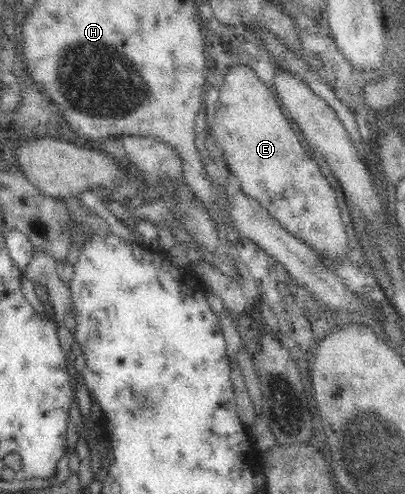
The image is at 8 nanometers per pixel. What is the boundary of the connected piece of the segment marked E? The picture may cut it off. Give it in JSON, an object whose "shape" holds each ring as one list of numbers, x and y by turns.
{"shape":[[236,64,234,68,227,69,222,82,219,83,219,99,215,110,214,121,211,127,208,127,211,128,210,143,214,151,222,153,227,168,238,178,243,193,257,200,259,205,282,225,282,228,298,240,309,244,325,260,330,257,346,256,348,238,340,219,334,189,322,174,317,161,311,157,300,133,283,110,275,93,260,80,253,68]]}

